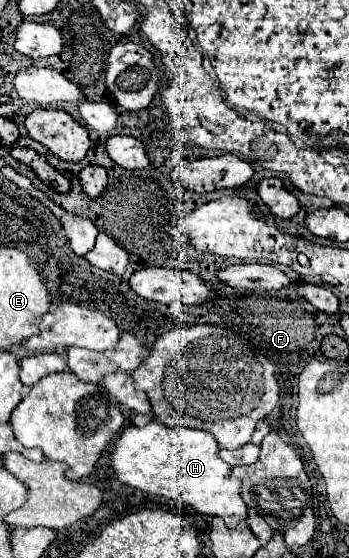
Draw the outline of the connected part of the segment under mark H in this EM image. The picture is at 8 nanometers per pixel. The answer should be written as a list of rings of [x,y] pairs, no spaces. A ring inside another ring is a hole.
[[[149,421],[145,427],[127,427],[121,431],[121,435],[115,439],[113,449],[111,449],[111,459],[109,467],[113,469],[115,477],[129,487],[135,487],[145,493],[161,495],[173,501],[181,501],[191,505],[195,511],[203,515],[213,515],[221,517],[229,527],[235,527],[239,521],[247,519],[247,505],[239,495],[239,479],[231,477],[231,467],[217,457],[219,445],[213,439],[211,433],[197,431],[197,429],[175,429],[175,427],[165,427],[159,421]]]

